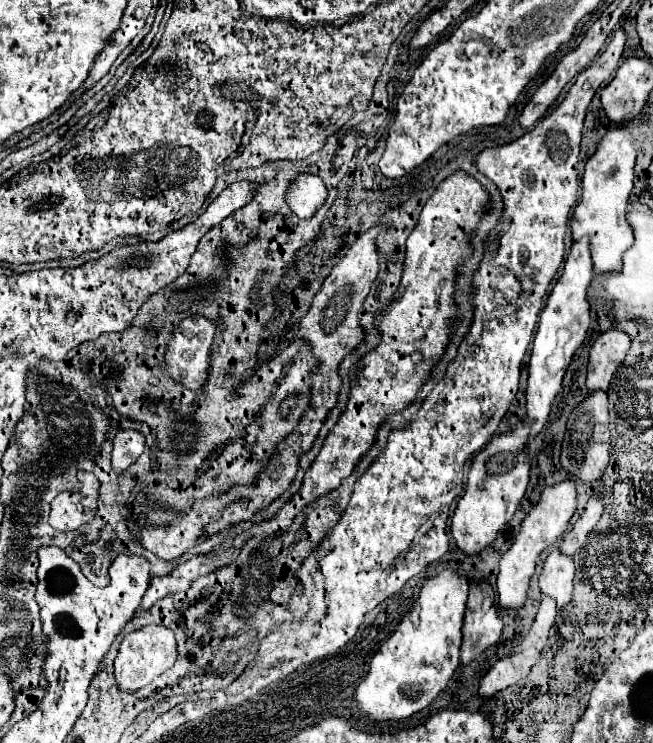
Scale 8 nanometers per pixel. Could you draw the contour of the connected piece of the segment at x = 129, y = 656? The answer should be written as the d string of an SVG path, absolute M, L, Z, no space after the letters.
M150 624L150 626L144 626L140 630L134 630L130 634L124 634L118 656L114 660L118 686L124 692L134 692L134 690L150 684L156 676L160 676L168 668L172 668L174 662L176 662L176 638L174 638L174 632L170 628Z

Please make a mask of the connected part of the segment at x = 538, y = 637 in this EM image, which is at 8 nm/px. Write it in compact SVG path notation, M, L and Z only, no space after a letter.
M542 596L542 602L540 602L540 608L538 608L538 614L534 618L534 624L532 624L530 632L524 636L524 640L518 644L518 648L512 654L508 654L508 656L500 658L498 662L494 662L490 666L490 670L482 676L482 680L480 680L480 696L484 696L484 698L494 696L496 692L500 692L500 690L504 690L508 686L518 684L520 680L524 680L530 674L530 668L536 664L536 660L538 660L538 656L540 656L546 640L548 640L548 632L554 626L556 612L558 612L556 610L556 602L550 596Z

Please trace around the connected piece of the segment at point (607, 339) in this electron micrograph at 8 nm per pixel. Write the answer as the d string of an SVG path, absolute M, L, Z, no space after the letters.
M618 328L606 330L594 340L590 348L588 378L586 378L586 386L590 392L608 390L608 384L616 368L626 358L628 348L630 348L630 336Z

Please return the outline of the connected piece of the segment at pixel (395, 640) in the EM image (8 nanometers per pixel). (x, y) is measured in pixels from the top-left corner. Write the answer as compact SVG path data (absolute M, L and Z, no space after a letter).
M446 570L432 578L428 578L422 588L416 604L410 612L404 614L396 630L388 640L382 642L378 652L370 662L370 672L364 682L356 688L354 700L358 702L362 714L374 718L376 722L382 720L402 720L420 710L424 710L428 700L438 696L438 684L448 684L456 666L460 664L460 644L462 644L462 622L468 598L468 578L462 570Z

